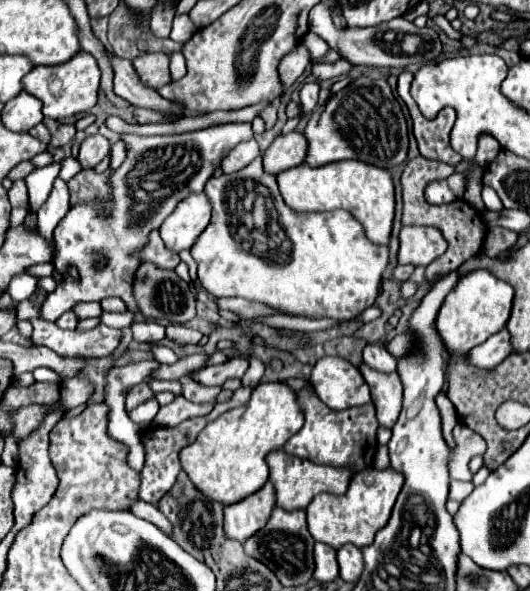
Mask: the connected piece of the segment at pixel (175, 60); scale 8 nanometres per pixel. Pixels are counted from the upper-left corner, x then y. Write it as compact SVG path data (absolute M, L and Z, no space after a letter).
M174 52L170 56L170 72L172 72L172 80L180 80L186 74L186 60L182 52Z

